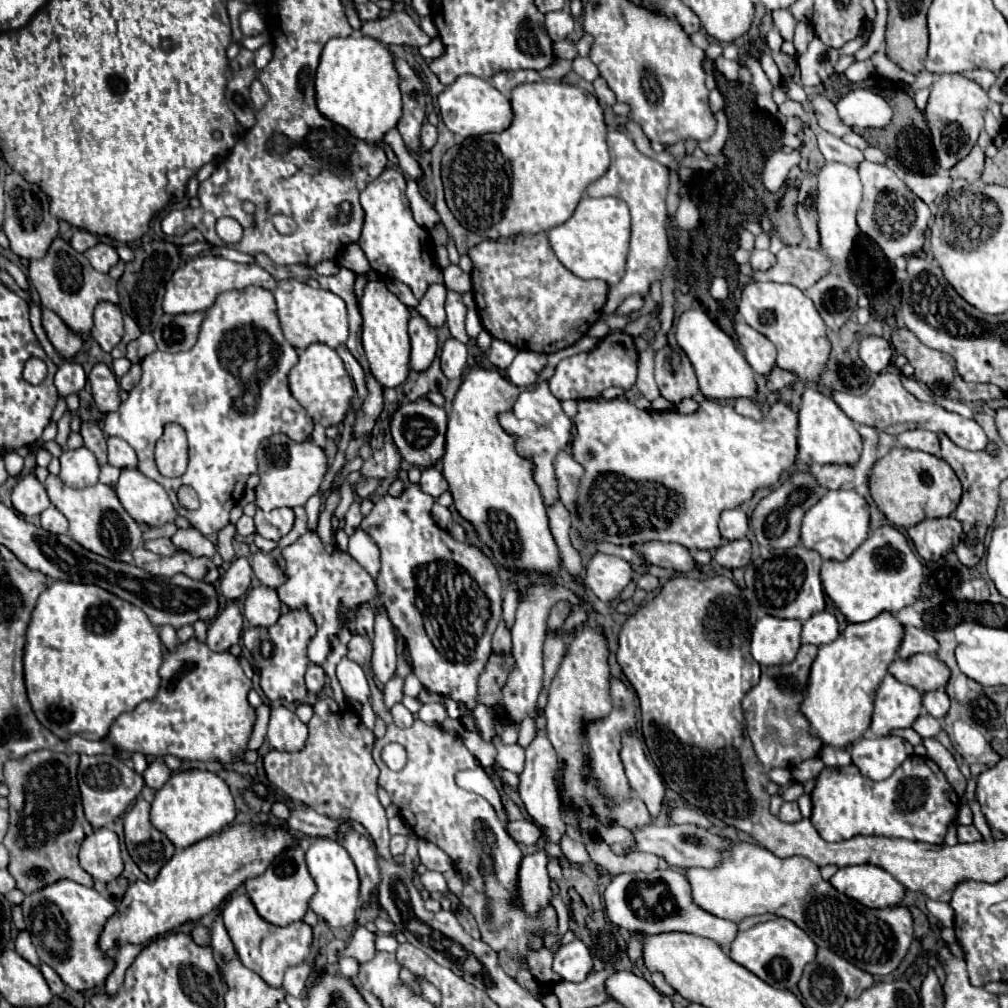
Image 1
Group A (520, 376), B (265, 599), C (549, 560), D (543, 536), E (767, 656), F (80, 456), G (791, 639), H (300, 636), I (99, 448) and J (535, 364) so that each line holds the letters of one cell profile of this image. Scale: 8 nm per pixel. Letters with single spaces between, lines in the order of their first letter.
A J
B
C D
E G
F
H
I

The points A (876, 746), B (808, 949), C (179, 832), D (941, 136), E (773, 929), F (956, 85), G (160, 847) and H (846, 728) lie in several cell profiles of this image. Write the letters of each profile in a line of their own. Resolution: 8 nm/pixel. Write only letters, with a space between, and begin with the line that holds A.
A
B E
C
D F
G
H

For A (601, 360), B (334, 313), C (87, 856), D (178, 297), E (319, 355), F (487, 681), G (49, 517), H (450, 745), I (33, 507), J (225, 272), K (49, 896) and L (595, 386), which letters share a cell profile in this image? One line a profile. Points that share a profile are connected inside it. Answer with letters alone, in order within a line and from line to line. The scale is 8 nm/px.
A L
B
C
D J
E
F
G
H
I
K

